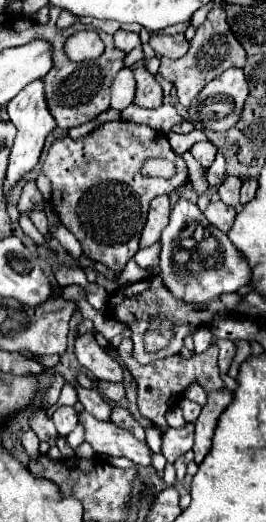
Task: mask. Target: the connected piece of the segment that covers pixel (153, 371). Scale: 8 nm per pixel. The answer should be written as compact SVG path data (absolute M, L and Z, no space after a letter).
M124 337L122 343L116 347L120 359L124 361L124 367L130 371L130 375L136 379L138 383L138 409L140 413L150 419L152 423L160 425L162 431L168 429L166 425L166 411L170 407L174 407L180 399L182 399L182 393L186 391L186 387L192 383L192 381L198 381L208 393L210 391L220 391L220 389L226 389L222 377L220 377L220 371L218 371L218 345L212 343L204 353L198 353L194 355L192 359L184 359L180 355L172 355L172 357L166 357L166 359L158 359L156 363L148 363L148 365L140 365L132 359L132 341L130 337Z

